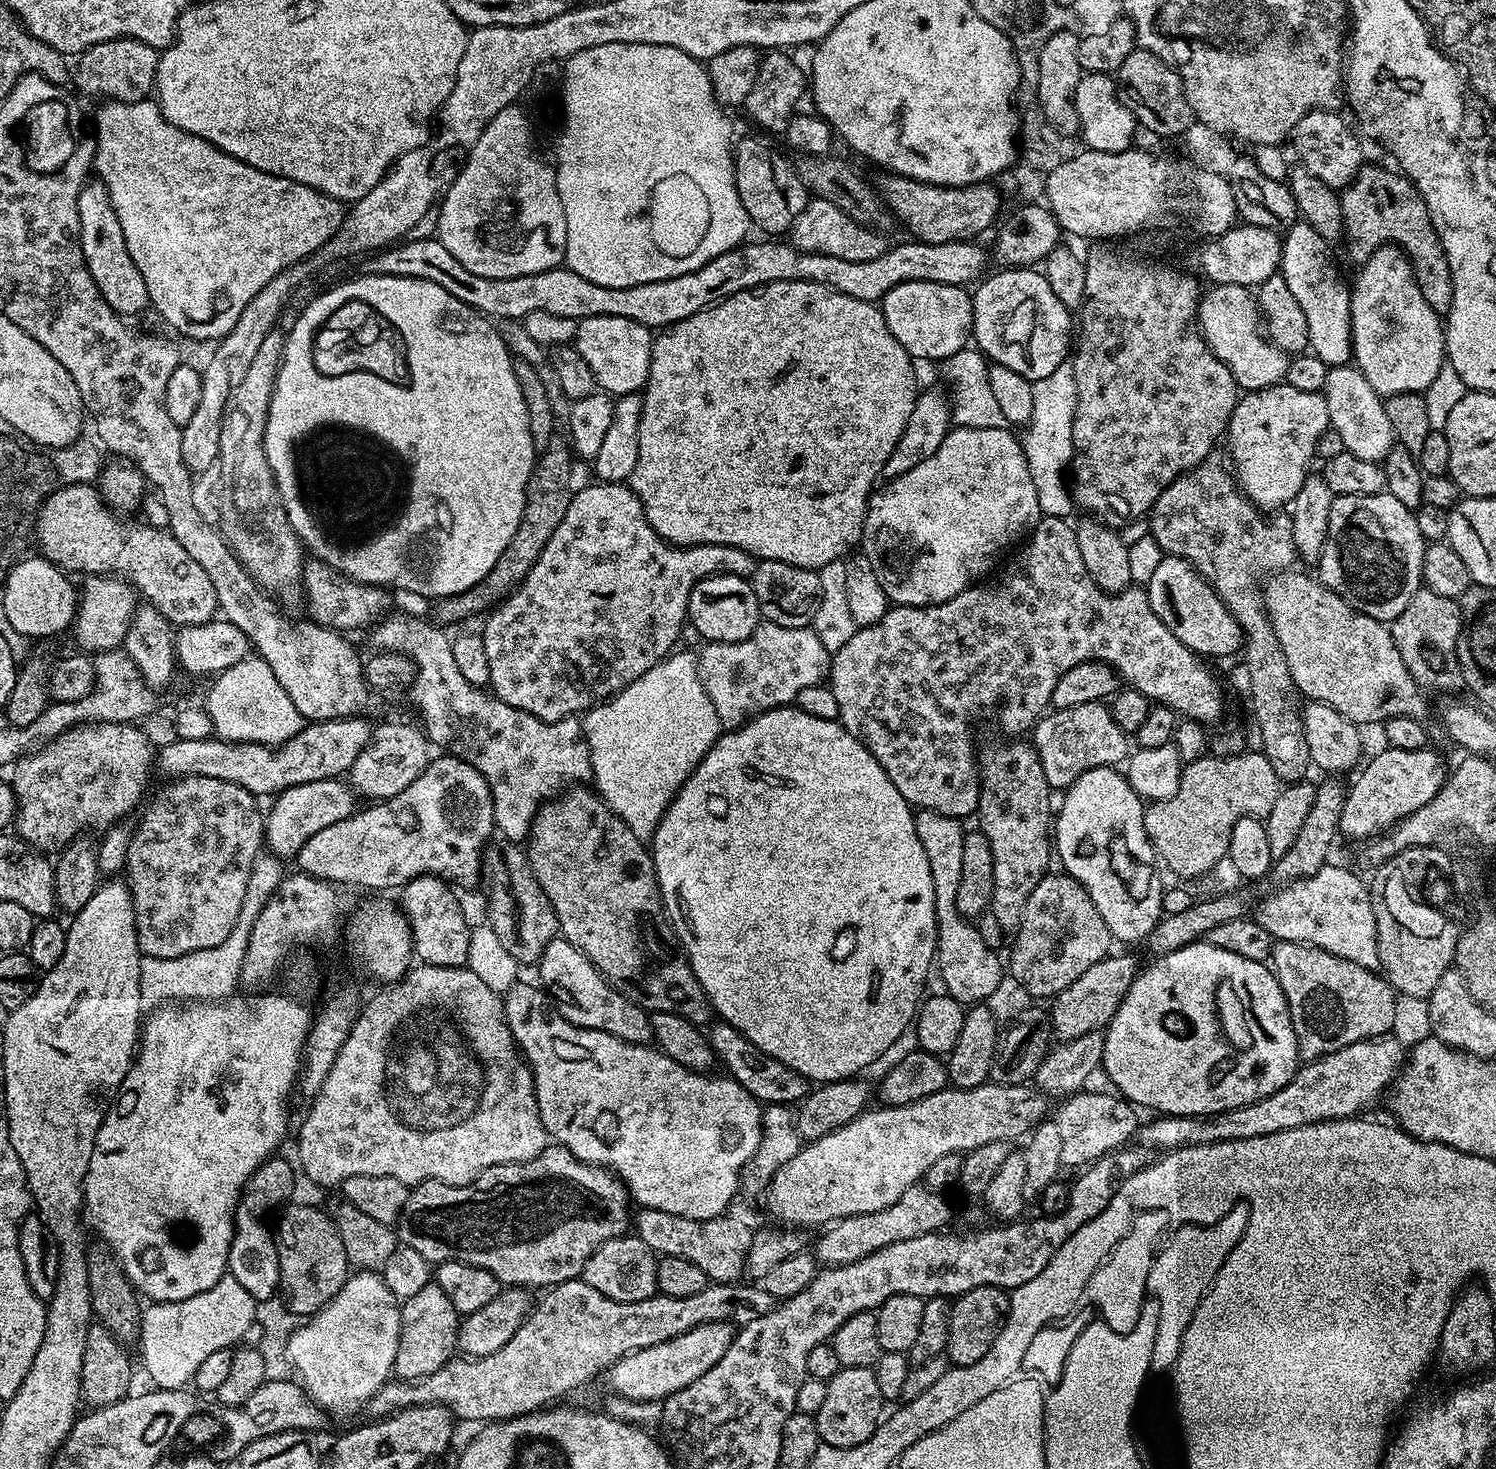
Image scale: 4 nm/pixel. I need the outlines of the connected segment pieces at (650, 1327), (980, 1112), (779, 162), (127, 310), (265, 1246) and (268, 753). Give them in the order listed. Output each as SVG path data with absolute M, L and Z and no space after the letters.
M577 1278L574 1280L567 1280L561 1284L557 1284L545 1291L544 1296L540 1300L540 1305L533 1307L528 1313L528 1319L524 1321L524 1325L514 1334L514 1338L510 1338L510 1342L506 1342L506 1346L502 1346L502 1350L498 1350L489 1356L482 1356L479 1358L453 1358L447 1360L442 1366L442 1370L436 1370L434 1374L430 1374L426 1378L409 1382L407 1380L398 1380L395 1378L389 1379L387 1383L383 1384L377 1393L367 1402L366 1412L369 1417L383 1418L392 1416L396 1412L401 1412L407 1408L417 1408L423 1404L440 1404L443 1408L447 1408L452 1413L457 1421L460 1420L480 1420L479 1422L495 1422L498 1420L513 1420L516 1416L525 1416L527 1412L534 1412L543 1409L545 1406L551 1405L559 1396L564 1396L567 1392L572 1392L575 1388L580 1388L583 1384L588 1384L596 1375L607 1373L608 1369L613 1364L624 1356L629 1356L632 1352L637 1352L643 1348L650 1346L658 1346L658 1342L666 1342L678 1338L682 1334L689 1332L691 1328L696 1328L699 1324L710 1324L712 1322L722 1322L723 1324L731 1322L736 1326L743 1326L754 1322L754 1318L762 1318L763 1315L770 1314L772 1309L776 1307L777 1301L770 1293L762 1286L753 1286L751 1283L737 1282L735 1284L717 1284L715 1282L709 1283L708 1287L702 1290L702 1294L698 1294L694 1298L670 1298L669 1296L661 1296L659 1294L646 1298L642 1302L634 1302L633 1304L623 1304L622 1302L614 1302L610 1298L606 1298L602 1294L598 1294L598 1290L594 1290L594 1286L590 1286L583 1280Z
M989 1082L977 1088L949 1086L941 1090L938 1094L930 1094L930 1098L922 1098L918 1102L910 1102L906 1106L898 1106L897 1108L876 1106L876 1109L873 1107L871 1110L865 1110L860 1115L854 1117L846 1126L842 1126L822 1138L805 1143L801 1147L800 1152L794 1154L794 1158L790 1158L790 1162L786 1162L786 1166L782 1166L782 1170L778 1170L778 1174L768 1183L766 1193L768 1212L774 1219L781 1220L784 1223L781 1225L787 1226L792 1230L805 1230L804 1228L812 1228L815 1224L828 1226L835 1221L845 1220L851 1216L877 1212L894 1202L898 1202L898 1198L902 1198L902 1194L906 1194L906 1190L910 1190L913 1186L919 1185L923 1181L926 1170L930 1170L930 1166L934 1166L934 1162L938 1162L938 1158L946 1158L946 1154L954 1154L955 1152L967 1154L973 1152L978 1146L986 1146L988 1142L1002 1142L1003 1140L1012 1142L1015 1141L1015 1136L1022 1135L1021 1137L1023 1137L1025 1134L1031 1133L1032 1129L1049 1115L1048 1104L1050 1104L1049 1097L1045 1096L1043 1092L1037 1090L1035 1087L1029 1086L1027 1083L998 1084Z
M748 136L745 140L735 141L734 163L738 198L742 198L742 206L746 206L749 221L755 227L757 224L764 234L787 233L810 199L810 193L798 178L793 161L775 152L766 141Z
M99 178L89 179L78 194L78 222L80 223L80 245L86 266L98 286L98 290L112 309L121 317L136 316L149 307L146 282L126 250L126 234L122 234L122 222L114 214L110 194Z
M280 1154L273 1155L262 1166L258 1166L258 1170L245 1184L240 1201L236 1203L227 1275L232 1276L234 1282L239 1282L257 1302L275 1297L281 1291L276 1237L270 1224L268 1228L268 1215L272 1208L279 1209L293 1199L292 1187L296 1184L296 1176L298 1177L298 1172L293 1161L291 1164L290 1161L283 1160Z
M348 716L345 720L318 720L305 723L300 732L279 746L255 744L250 741L234 741L209 738L207 740L181 740L159 749L158 766L166 778L205 776L223 782L236 783L257 798L275 797L290 786L302 786L306 782L335 780L343 777L354 766L358 754L372 743L374 728L360 716Z

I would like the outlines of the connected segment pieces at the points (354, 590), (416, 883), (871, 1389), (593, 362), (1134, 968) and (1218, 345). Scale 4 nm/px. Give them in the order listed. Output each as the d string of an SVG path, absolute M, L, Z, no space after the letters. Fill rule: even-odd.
M315 558L304 565L304 599L306 609L313 621L323 628L348 630L344 628L364 628L375 625L393 611L393 593L387 587L378 584L359 584L348 576L336 571Z
M419 876L402 889L402 911L412 927L412 951L420 964L463 968L468 962L472 928L464 917L464 908L455 896L453 885L439 876Z
M875 1367L841 1368L838 1374L834 1374L834 1378L826 1382L826 1398L814 1414L820 1443L853 1448L866 1442L866 1438L870 1438L870 1434L874 1434L874 1430L880 1425L886 1412L884 1408L886 1401L882 1398L882 1390L878 1390Z
M595 316L577 323L574 347L578 354L582 354L582 358L586 358L586 366L590 366L594 374L597 389L615 398L640 392L648 383L653 339L653 333L646 326L633 320Z
M1109 954L1104 959L1094 963L1081 977L1066 989L1058 993L1051 1001L1050 1019L1055 1039L1067 1042L1074 1038L1082 1038L1082 1034L1100 1032L1107 1029L1112 1015L1126 998L1130 986L1138 975L1138 963L1132 956L1116 956Z
M1218 284L1209 289L1209 292L1207 289L1200 297L1198 327L1212 353L1230 370L1230 374L1236 380L1237 389L1257 392L1260 388L1268 388L1271 384L1281 383L1287 377L1290 356L1262 335L1260 310L1256 306L1253 289L1233 284Z

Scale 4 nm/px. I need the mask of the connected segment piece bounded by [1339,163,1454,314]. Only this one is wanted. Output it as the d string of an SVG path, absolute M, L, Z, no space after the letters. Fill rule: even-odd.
M1371 164L1361 168L1358 175L1339 193L1344 236L1352 243L1348 248L1349 258L1356 261L1361 259L1360 248L1356 245L1360 232L1369 232L1376 242L1395 244L1407 254L1418 290L1422 290L1422 298L1426 298L1436 312L1448 313L1454 298L1452 271L1450 262L1446 262L1446 250L1442 250L1442 242L1434 230L1426 202L1407 176L1391 167L1379 168Z

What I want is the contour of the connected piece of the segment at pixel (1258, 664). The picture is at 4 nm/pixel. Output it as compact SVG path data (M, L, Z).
M1207 456L1198 467L1182 473L1177 480L1170 482L1170 486L1166 486L1166 490L1162 490L1160 497L1152 503L1152 536L1161 548L1161 553L1189 560L1218 594L1218 598L1222 598L1230 614L1234 614L1238 626L1244 632L1242 657L1244 656L1244 664L1248 667L1248 680L1252 683L1252 716L1260 727L1259 747L1270 766L1274 766L1274 774L1279 780L1300 782L1305 779L1304 771L1310 768L1304 718L1298 704L1296 708L1295 702L1292 701L1294 685L1290 666L1286 666L1286 654L1282 654L1282 646L1278 646L1278 638L1274 634L1268 611L1264 608L1262 595L1262 577L1265 573L1269 570L1288 570L1295 565L1292 563L1297 563L1292 525L1287 515L1265 514L1248 501L1248 497L1241 492L1240 485L1236 483L1233 473L1226 467L1225 457L1221 456Z

